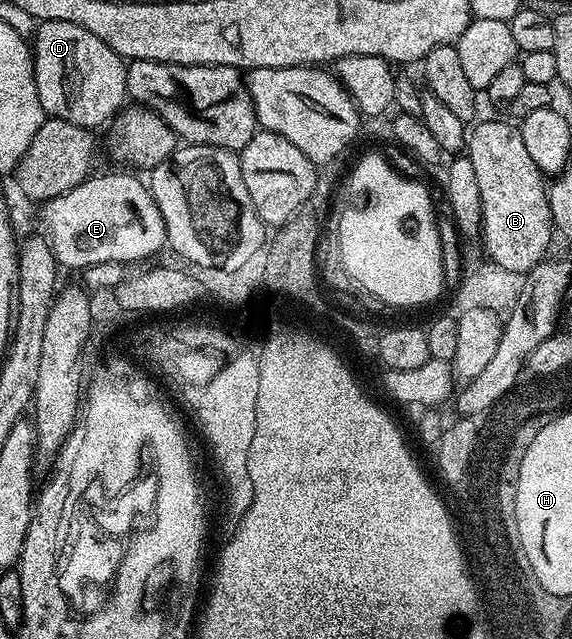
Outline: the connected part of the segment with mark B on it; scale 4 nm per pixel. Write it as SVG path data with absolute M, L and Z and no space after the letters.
M499 119L478 123L470 128L465 155L473 161L477 186L481 189L483 247L498 270L512 273L532 271L544 262L546 255L543 254L553 236L548 184L543 172L533 165L533 157L529 157L525 149L522 130L516 124L514 127Z

